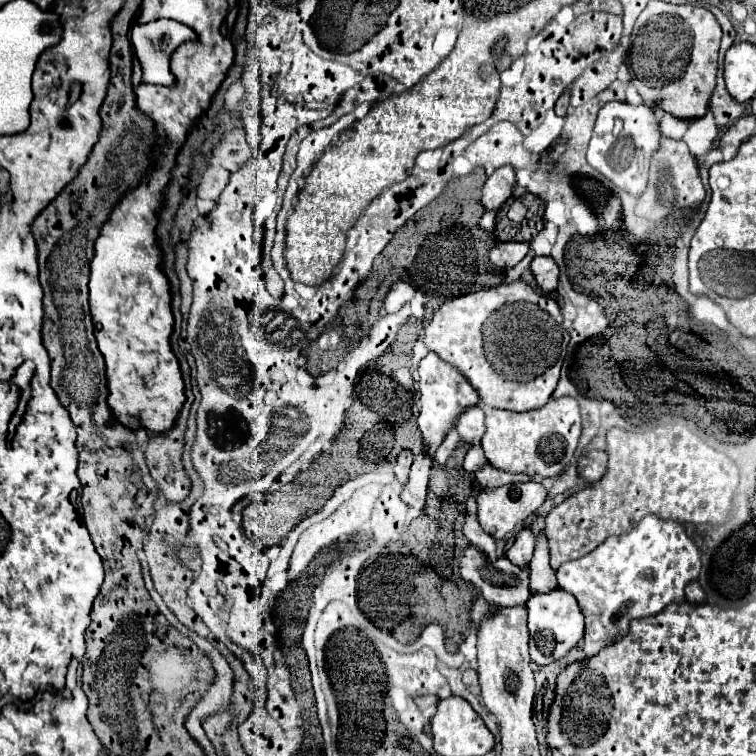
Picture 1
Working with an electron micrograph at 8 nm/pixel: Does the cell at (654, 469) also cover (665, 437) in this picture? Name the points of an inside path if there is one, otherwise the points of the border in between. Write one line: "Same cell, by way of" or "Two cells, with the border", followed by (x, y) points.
Same cell, by way of (658, 463), (665, 453)

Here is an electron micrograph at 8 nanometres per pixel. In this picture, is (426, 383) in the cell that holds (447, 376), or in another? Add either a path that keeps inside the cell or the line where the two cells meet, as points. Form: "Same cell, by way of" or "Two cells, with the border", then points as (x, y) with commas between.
Same cell, by way of (437, 386)

